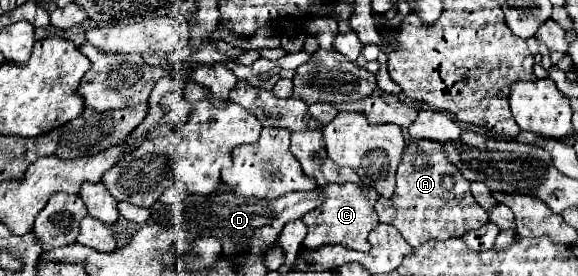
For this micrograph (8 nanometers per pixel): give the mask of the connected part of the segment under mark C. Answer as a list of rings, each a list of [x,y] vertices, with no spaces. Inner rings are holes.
[[[347,182],[347,184],[329,184],[329,186],[319,188],[319,190],[325,194],[325,202],[317,210],[311,210],[303,216],[303,222],[309,228],[309,232],[303,240],[303,246],[307,250],[315,250],[323,244],[341,244],[349,250],[369,252],[371,244],[367,242],[367,236],[375,228],[375,224],[379,224],[375,208],[373,208],[379,194],[373,188],[361,190],[359,184],[351,184],[351,182]]]

